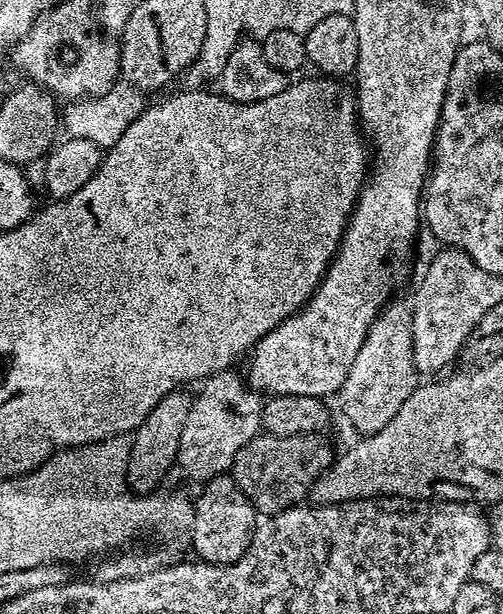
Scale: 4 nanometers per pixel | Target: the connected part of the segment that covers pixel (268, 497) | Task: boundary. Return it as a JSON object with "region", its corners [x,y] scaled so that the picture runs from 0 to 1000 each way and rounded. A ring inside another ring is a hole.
{"region":[[[626,705],[583,712],[513,708],[473,735],[461,752],[459,775],[519,837],[539,839],[559,829],[579,829],[618,805],[628,782],[660,757],[664,736],[640,713]]]}

